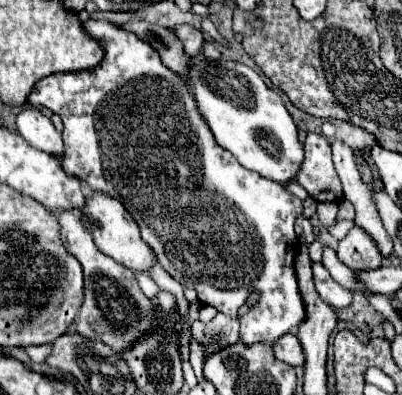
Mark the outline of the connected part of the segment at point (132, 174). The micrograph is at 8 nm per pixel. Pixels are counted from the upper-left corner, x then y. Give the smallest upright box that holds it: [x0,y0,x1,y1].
[28,20,304,344]

